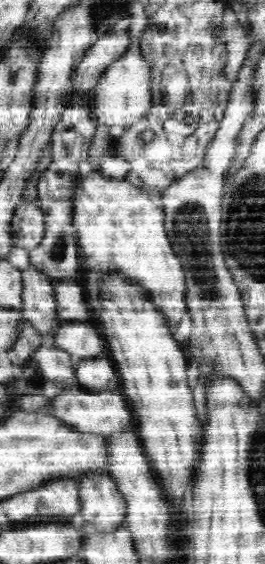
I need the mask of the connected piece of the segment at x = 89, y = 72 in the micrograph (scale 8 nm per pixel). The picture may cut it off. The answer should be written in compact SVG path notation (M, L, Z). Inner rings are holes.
M129 29L113 33L113 35L101 36L77 66L77 79L73 84L76 84L76 87L80 87L80 89L92 91L109 64L127 53L131 42Z

